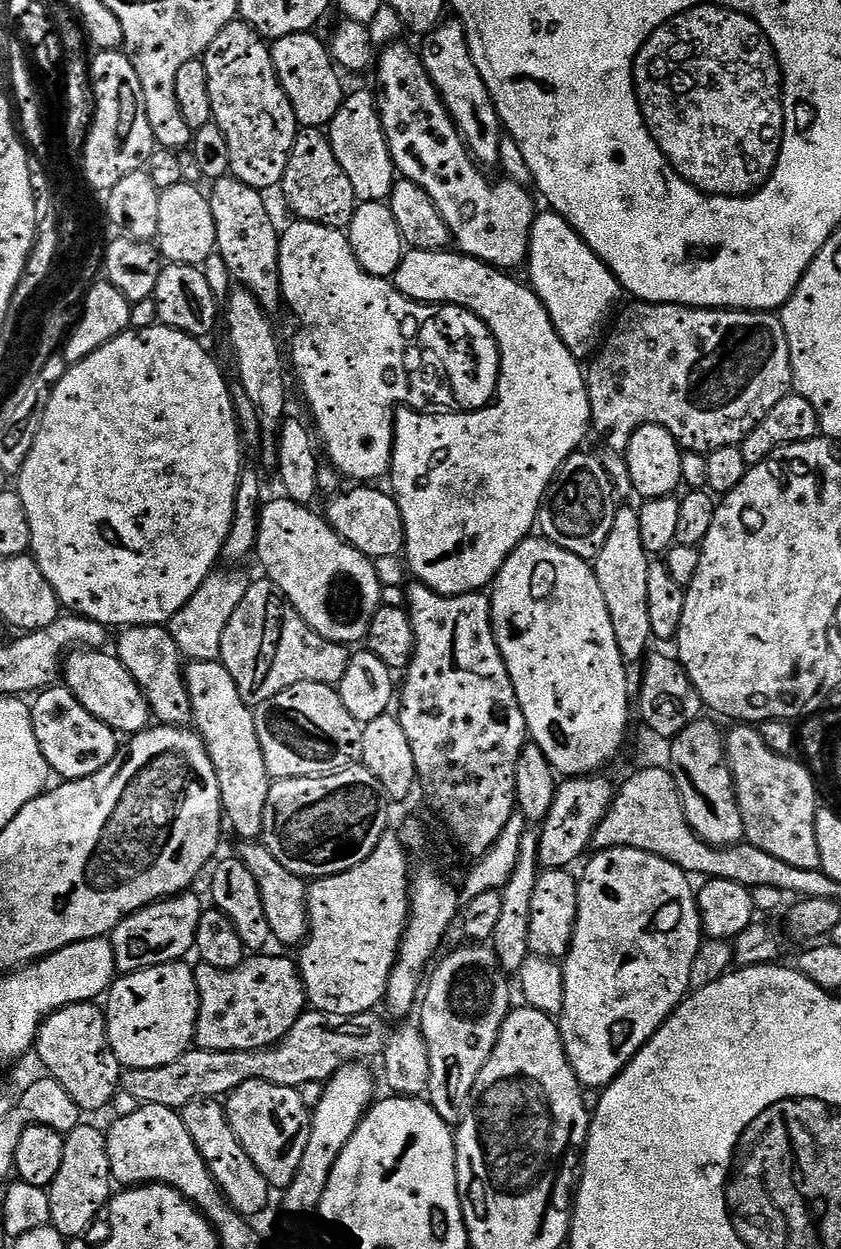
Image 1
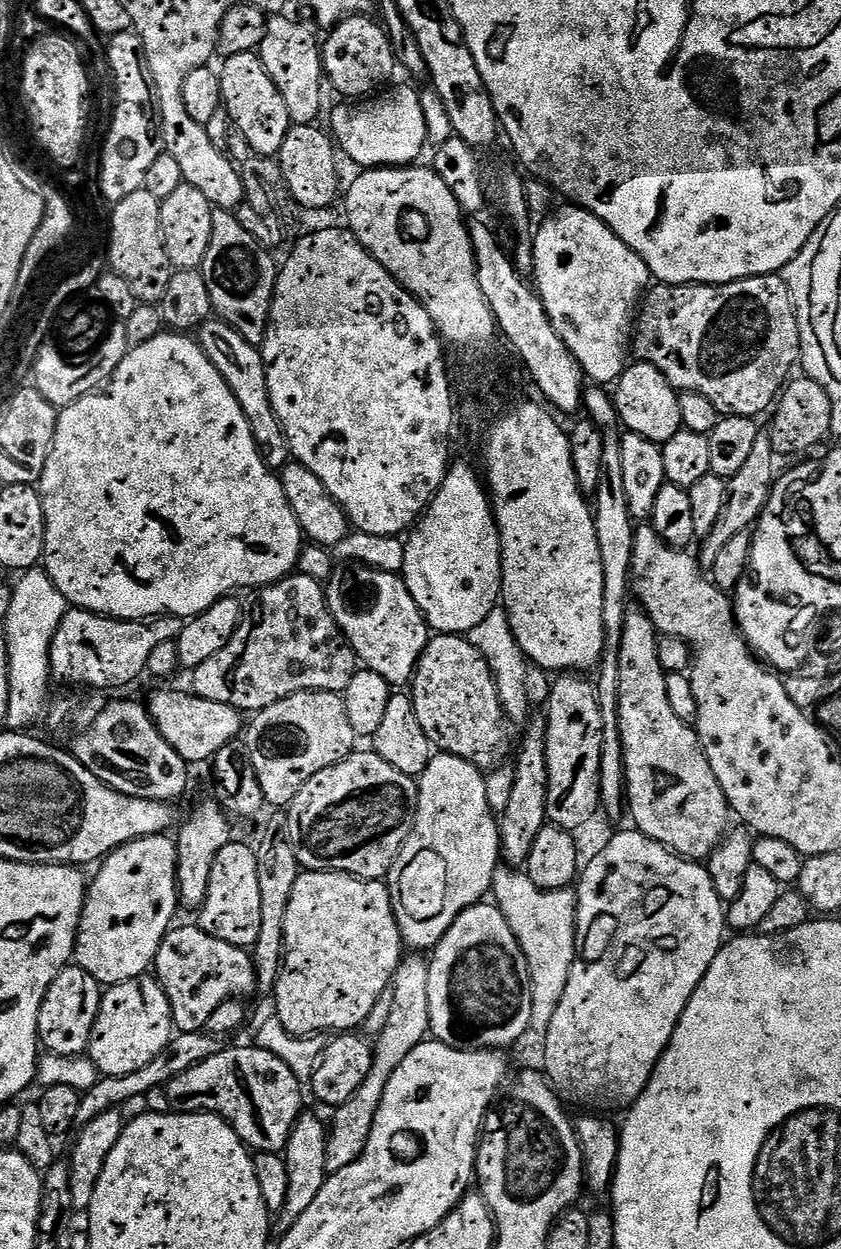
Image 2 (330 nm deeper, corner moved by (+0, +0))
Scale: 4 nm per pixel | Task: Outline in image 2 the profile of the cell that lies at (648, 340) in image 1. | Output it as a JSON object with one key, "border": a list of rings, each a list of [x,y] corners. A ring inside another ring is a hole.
{"border":[[[773,274],[771,276],[755,276],[754,278],[746,278],[745,280],[735,280],[729,284],[661,284],[657,283],[655,286],[649,287],[646,295],[643,297],[642,303],[638,308],[638,315],[634,320],[634,335],[630,340],[630,348],[634,353],[636,351],[635,359],[645,364],[653,364],[658,371],[660,371],[666,379],[672,383],[672,387],[680,392],[697,392],[703,394],[705,398],[710,398],[710,402],[714,402],[714,406],[718,406],[718,410],[724,416],[751,416],[753,418],[759,417],[759,412],[767,413],[769,409],[775,405],[786,381],[793,375],[792,367],[797,367],[800,359],[800,331],[798,330],[798,318],[796,317],[796,304],[794,303],[794,294],[788,289],[788,283],[784,281],[783,275]]]}

